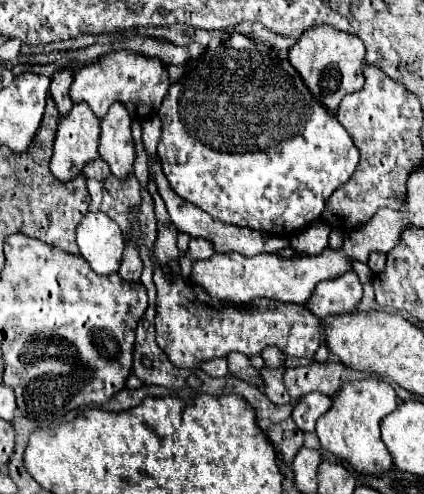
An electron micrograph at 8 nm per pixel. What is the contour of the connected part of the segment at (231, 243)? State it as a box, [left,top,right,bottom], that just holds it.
[150,158,288,256]

